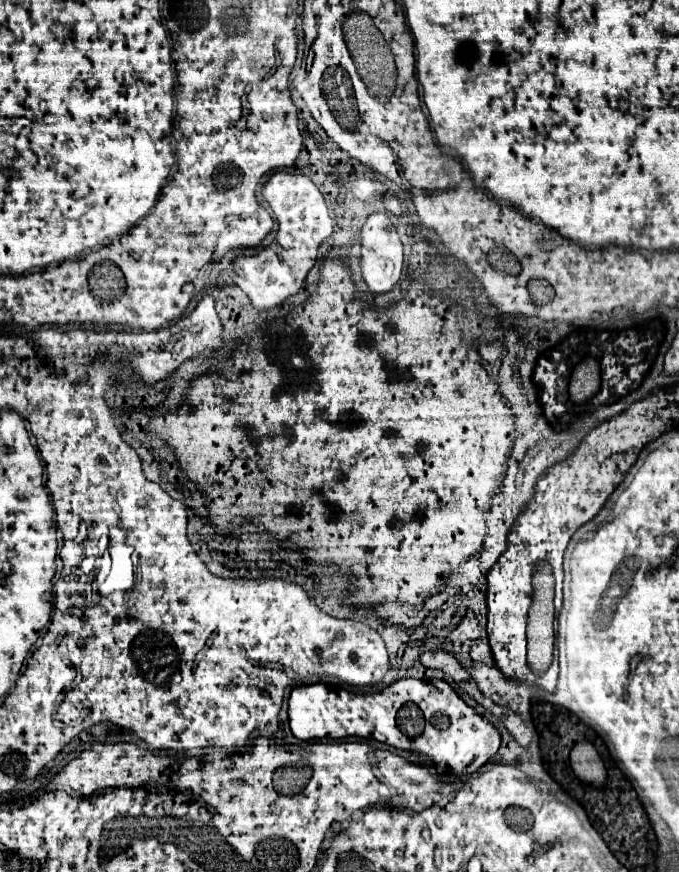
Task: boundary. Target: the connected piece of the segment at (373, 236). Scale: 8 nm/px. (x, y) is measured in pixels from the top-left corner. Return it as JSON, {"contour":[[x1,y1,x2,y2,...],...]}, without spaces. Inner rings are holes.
{"contour":[[385,212,373,214,367,222,367,226,361,232,361,248,363,248,363,258,361,258,361,272,365,278,365,284,373,294,383,294,393,288,393,284,401,278,401,268,403,268,403,246,401,240]]}

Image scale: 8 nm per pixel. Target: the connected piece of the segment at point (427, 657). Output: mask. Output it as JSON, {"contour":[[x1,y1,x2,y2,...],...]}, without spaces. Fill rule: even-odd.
{"contour":[[437,650,437,652,423,652,421,654,421,662,425,668,431,668,431,670,443,670,445,674,449,674,455,682,465,682,469,680,469,674,465,672,465,668,455,660,455,656,451,652,443,652,443,650]]}

